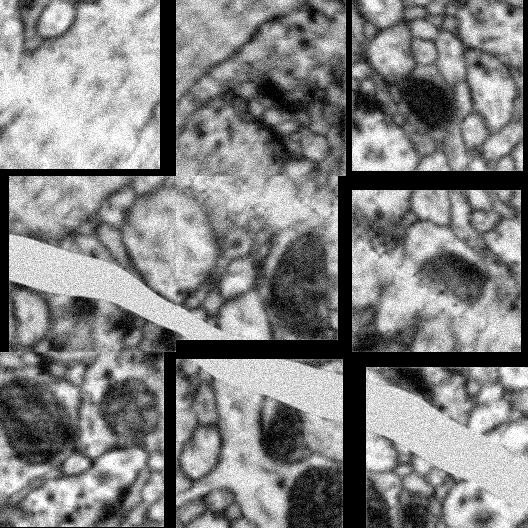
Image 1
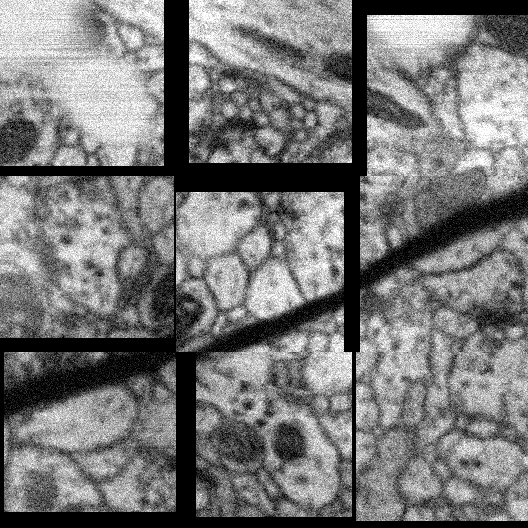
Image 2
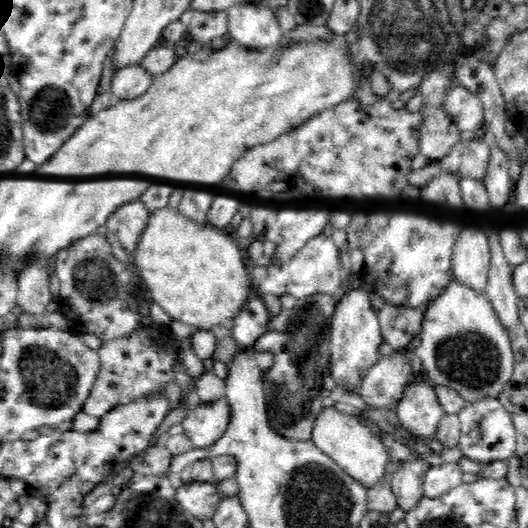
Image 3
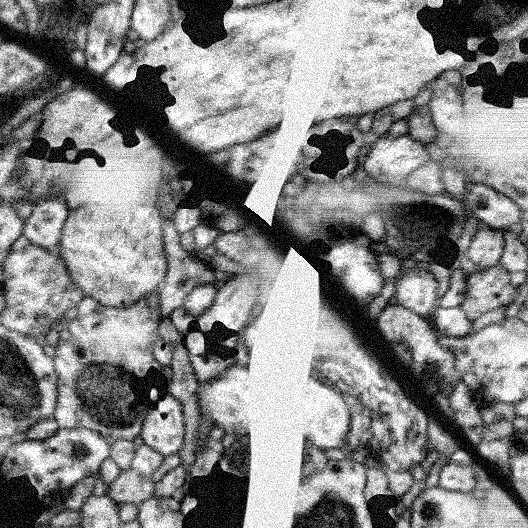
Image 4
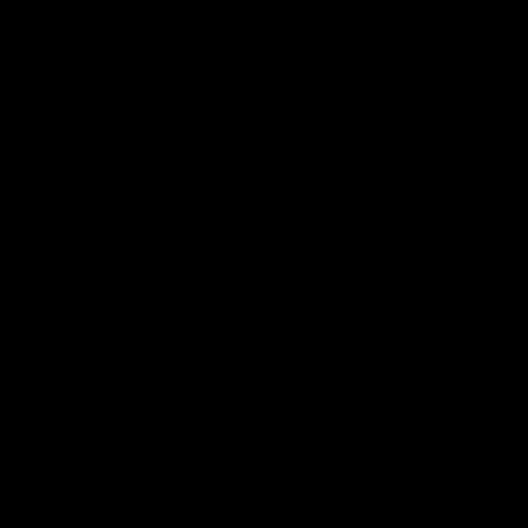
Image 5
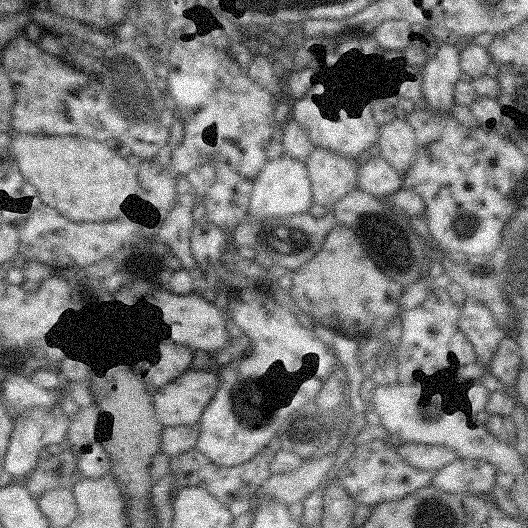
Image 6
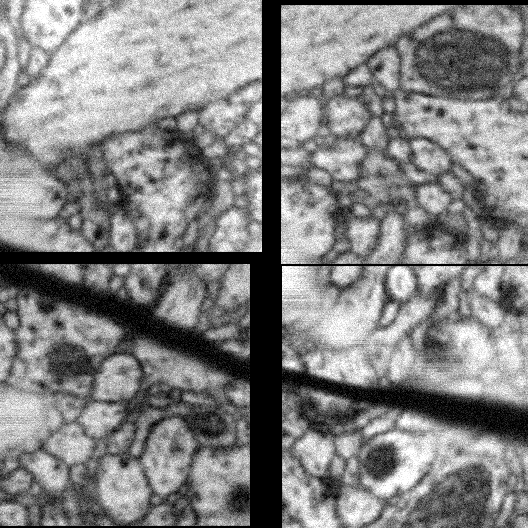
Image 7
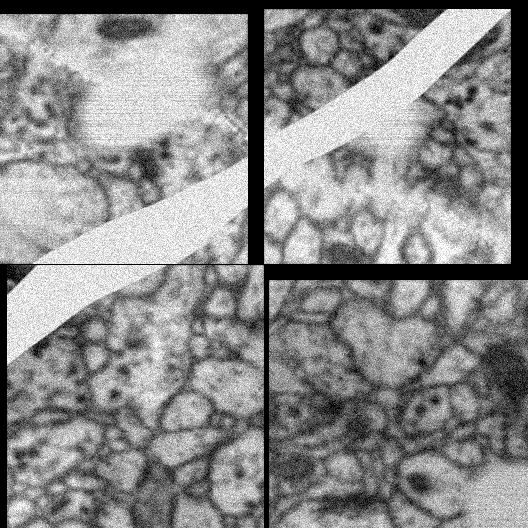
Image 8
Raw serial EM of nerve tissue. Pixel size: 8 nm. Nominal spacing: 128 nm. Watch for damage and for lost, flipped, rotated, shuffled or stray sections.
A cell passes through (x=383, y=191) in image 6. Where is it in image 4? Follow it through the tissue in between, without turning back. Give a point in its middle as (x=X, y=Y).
(x=432, y=372)

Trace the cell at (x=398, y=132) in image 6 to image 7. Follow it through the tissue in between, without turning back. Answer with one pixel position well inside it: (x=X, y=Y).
(x=363, y=233)

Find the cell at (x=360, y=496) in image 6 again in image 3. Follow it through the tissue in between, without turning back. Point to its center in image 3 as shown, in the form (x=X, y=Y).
(x=306, y=510)

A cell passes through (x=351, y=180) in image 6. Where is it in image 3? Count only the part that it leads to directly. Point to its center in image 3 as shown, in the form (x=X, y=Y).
(x=356, y=344)

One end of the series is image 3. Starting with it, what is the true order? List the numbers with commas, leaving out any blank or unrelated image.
3, 1, 4, 7, 8, 2, 6

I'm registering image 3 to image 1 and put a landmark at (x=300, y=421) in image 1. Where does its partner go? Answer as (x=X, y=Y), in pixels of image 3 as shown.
(x=305, y=414)

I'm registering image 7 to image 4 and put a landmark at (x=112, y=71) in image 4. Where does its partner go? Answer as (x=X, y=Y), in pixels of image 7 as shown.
(x=70, y=32)

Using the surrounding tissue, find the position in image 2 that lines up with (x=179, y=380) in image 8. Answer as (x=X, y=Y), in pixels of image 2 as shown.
(x=364, y=367)

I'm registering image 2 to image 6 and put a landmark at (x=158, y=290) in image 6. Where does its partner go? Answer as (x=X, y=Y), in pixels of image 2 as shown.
(x=378, y=333)

